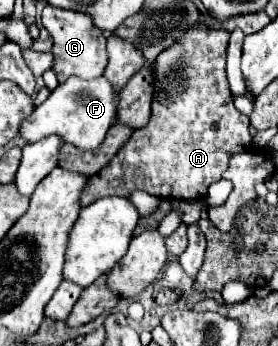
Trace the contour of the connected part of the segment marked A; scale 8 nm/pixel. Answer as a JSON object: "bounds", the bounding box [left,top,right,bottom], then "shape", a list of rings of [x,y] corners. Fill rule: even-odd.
{"bounds":[80,24,252,206],"shape":[[[196,24],[168,50],[158,54],[152,62],[154,98],[150,122],[134,130],[110,164],[86,182],[80,206],[88,206],[104,196],[128,198],[134,190],[144,190],[166,200],[206,198],[208,186],[218,182],[228,168],[230,152],[246,152],[252,142],[248,134],[248,116],[234,108],[234,96],[226,80],[228,38],[230,32],[224,28]],[[164,88],[182,90],[164,98]]]}

